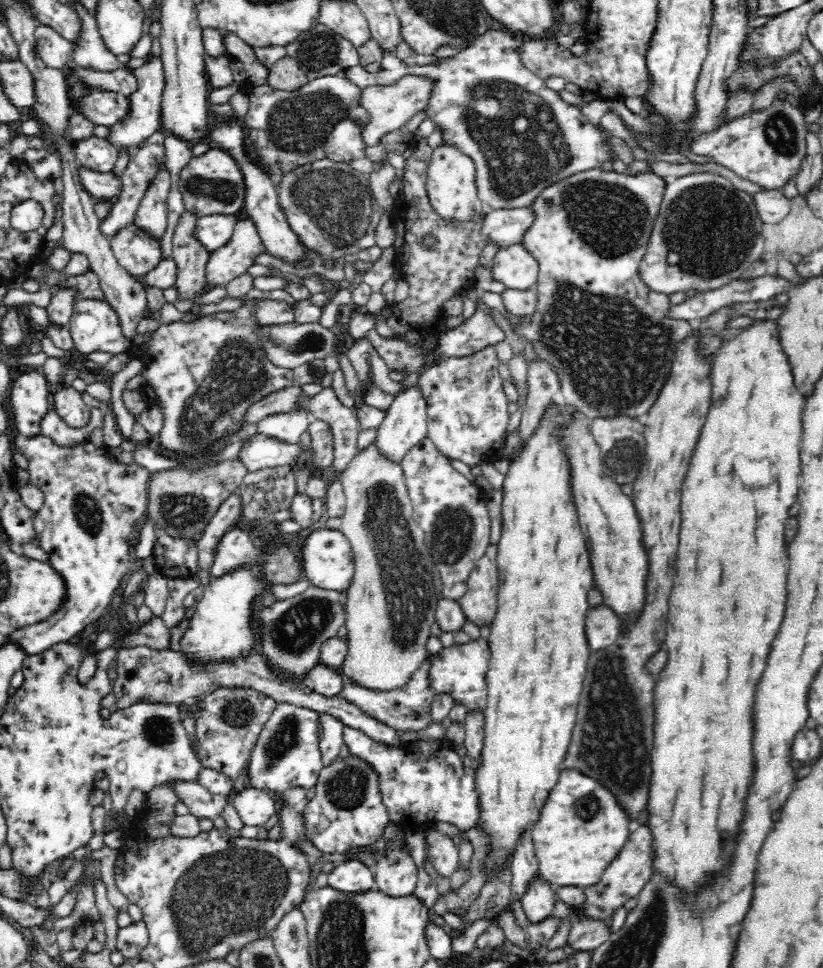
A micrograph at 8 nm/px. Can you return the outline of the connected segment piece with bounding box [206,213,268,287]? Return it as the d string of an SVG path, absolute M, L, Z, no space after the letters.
M242 213L232 238L210 253L206 267L207 287L225 286L230 280L242 276L266 254L267 248L252 215Z

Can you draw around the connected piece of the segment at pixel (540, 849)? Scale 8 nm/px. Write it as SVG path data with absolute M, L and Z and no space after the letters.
M578 770L561 772L559 783L551 790L540 820L530 838L540 862L541 876L554 888L589 887L600 882L606 866L620 854L628 840L628 818L616 806L608 790Z

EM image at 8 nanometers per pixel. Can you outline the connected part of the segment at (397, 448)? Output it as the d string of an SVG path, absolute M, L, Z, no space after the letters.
M419 381L410 388L398 391L392 397L392 403L387 410L386 418L378 427L377 442L379 447L391 458L401 459L412 446L416 446L428 436L428 403Z

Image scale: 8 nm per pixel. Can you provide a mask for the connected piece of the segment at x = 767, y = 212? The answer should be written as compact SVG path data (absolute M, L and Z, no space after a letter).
M762 190L754 192L751 197L762 223L783 222L791 210L790 199L782 191Z

